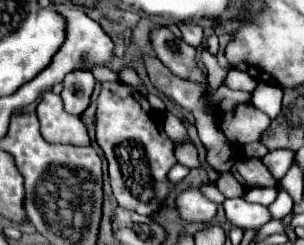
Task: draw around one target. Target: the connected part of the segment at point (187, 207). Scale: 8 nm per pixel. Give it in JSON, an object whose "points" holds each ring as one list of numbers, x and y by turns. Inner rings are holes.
{"points":[[189,188,187,192,179,194,177,206,181,218,187,222,211,222,211,218,217,214,217,204,205,198,197,188]]}

